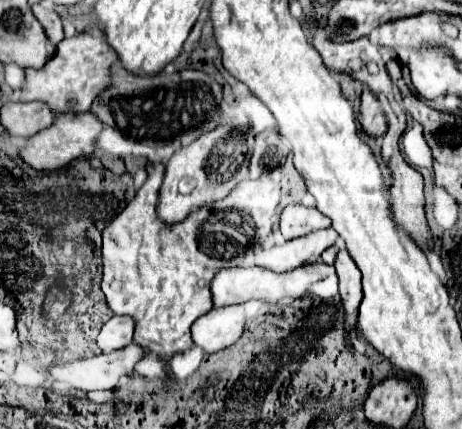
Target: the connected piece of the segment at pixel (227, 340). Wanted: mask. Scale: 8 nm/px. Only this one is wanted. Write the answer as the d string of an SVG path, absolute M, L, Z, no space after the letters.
M230 305L224 309L212 309L192 325L192 341L202 347L204 353L216 353L230 347L240 339L244 331L242 305Z

